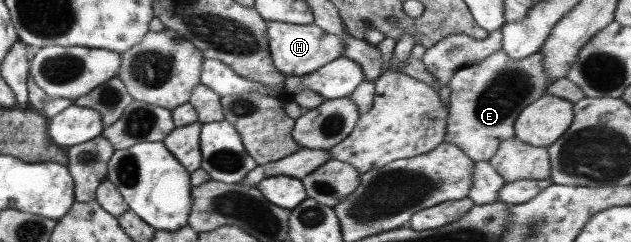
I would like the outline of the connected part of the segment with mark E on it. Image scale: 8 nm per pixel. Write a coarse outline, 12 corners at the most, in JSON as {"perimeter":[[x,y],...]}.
{"perimeter":[[537,52],[458,69],[444,141],[473,162],[549,83]]}

